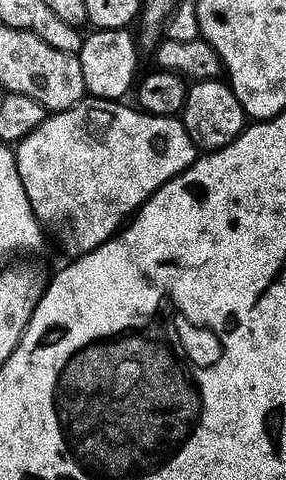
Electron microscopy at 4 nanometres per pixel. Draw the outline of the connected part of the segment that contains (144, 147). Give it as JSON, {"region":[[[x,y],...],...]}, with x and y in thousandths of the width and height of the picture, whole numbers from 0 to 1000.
{"region":[[[360,213],[353,227],[371,240],[343,240],[343,248],[329,248],[329,273],[315,273],[315,281],[301,281],[301,273],[287,273],[287,281],[259,281],[259,306],[245,306],[245,290],[231,290],[231,298],[217,298],[217,331],[203,331],[203,323],[189,323],[189,331],[175,331],[175,323],[147,331],[147,281],[112,279],[59,300],[66,360],[122,450],[178,492],[189,488],[203,496],[206,510],[245,535],[322,527],[402,496],[444,458],[479,448],[559,392],[601,379],[619,365],[640,365],[699,329],[696,308],[682,306],[650,263],[619,246],[559,248],[465,221],[427,221],[441,219]]]}

